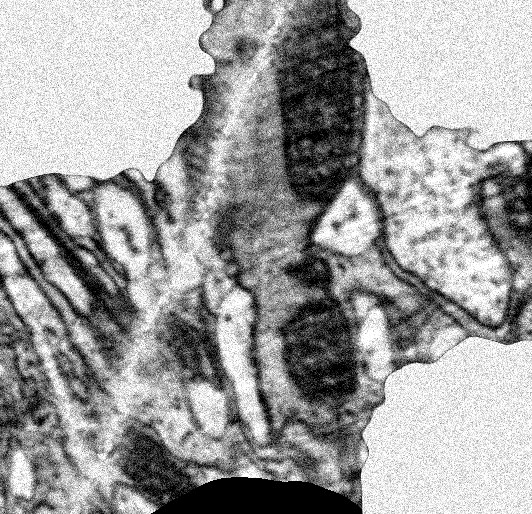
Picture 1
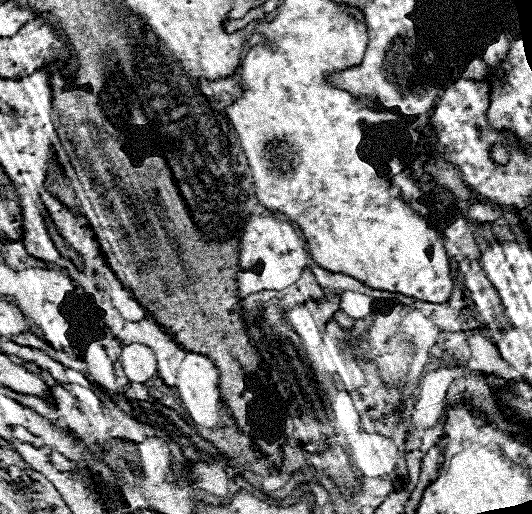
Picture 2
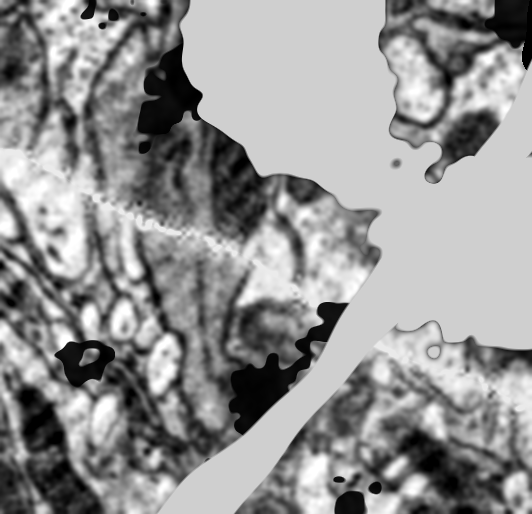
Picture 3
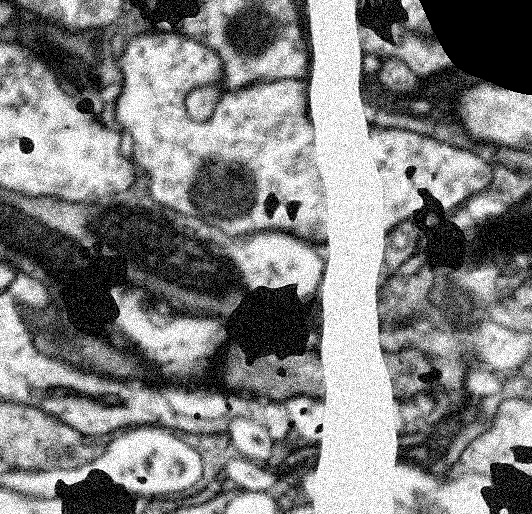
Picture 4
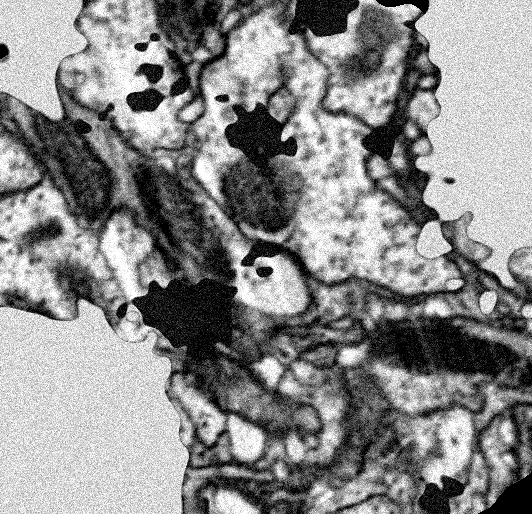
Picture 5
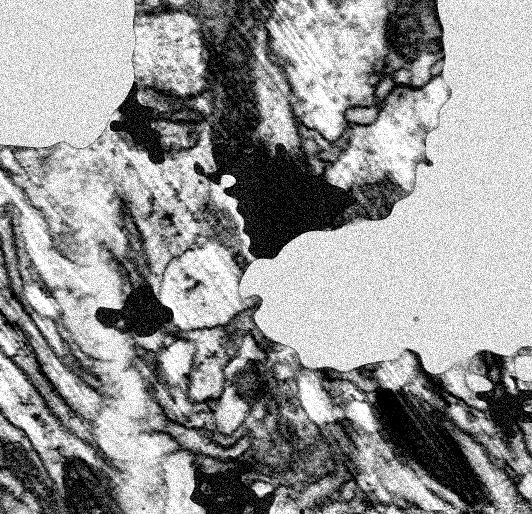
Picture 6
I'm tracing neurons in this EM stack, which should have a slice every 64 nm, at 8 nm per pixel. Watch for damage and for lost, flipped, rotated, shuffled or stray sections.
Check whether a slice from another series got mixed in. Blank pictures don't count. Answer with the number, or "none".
none

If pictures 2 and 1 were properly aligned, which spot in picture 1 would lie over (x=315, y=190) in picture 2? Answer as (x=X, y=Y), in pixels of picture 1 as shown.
(x=414, y=179)

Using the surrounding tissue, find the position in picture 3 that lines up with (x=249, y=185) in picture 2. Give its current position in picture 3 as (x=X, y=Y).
(x=272, y=192)

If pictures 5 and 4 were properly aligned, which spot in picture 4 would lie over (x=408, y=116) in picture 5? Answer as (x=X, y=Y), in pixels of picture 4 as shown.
(x=365, y=48)

